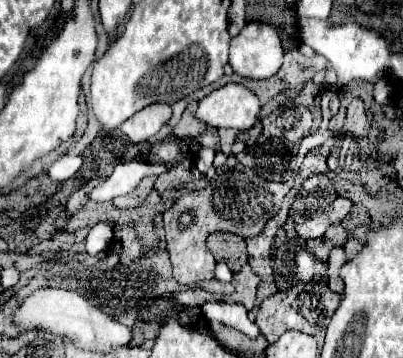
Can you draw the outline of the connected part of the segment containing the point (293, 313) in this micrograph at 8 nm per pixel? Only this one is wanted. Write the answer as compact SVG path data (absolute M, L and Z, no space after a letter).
M307 281L307 283L295 283L285 291L277 291L275 295L267 297L257 313L257 327L267 335L269 341L279 339L279 335L287 329L297 329L309 335L315 335L319 341L323 341L325 337L325 329L327 323L331 319L331 315L335 313L335 309L339 307L341 295L331 291L327 283L323 281Z

